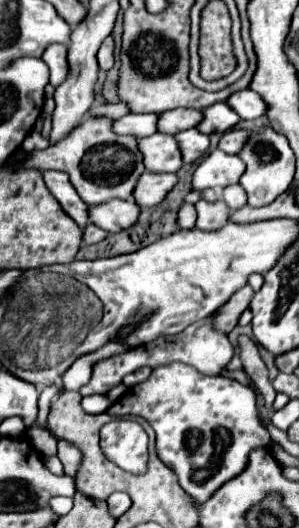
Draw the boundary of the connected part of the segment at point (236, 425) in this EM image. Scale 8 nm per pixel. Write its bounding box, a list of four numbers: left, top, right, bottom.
[110,363,272,503]

